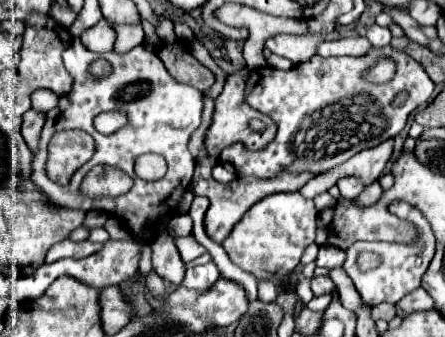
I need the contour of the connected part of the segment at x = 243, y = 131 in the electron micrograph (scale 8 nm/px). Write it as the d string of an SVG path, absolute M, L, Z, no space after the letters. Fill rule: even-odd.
M239 69L239 71L231 73L231 75L227 77L227 81L225 81L223 93L221 93L221 95L217 97L217 101L215 101L213 123L211 123L211 127L209 127L207 133L205 133L205 149L207 149L207 155L213 157L213 159L217 159L219 153L221 153L225 147L229 147L229 143L242 142L248 149L259 151L259 149L263 149L263 147L275 137L275 123L273 123L267 115L263 115L263 113L259 113L259 111L253 111L253 109L245 103L245 99L243 99L245 81L247 81L247 69ZM251 119L261 119L261 121L265 123L265 129L263 129L263 131L253 131L253 129L249 127L249 121L251 121Z

